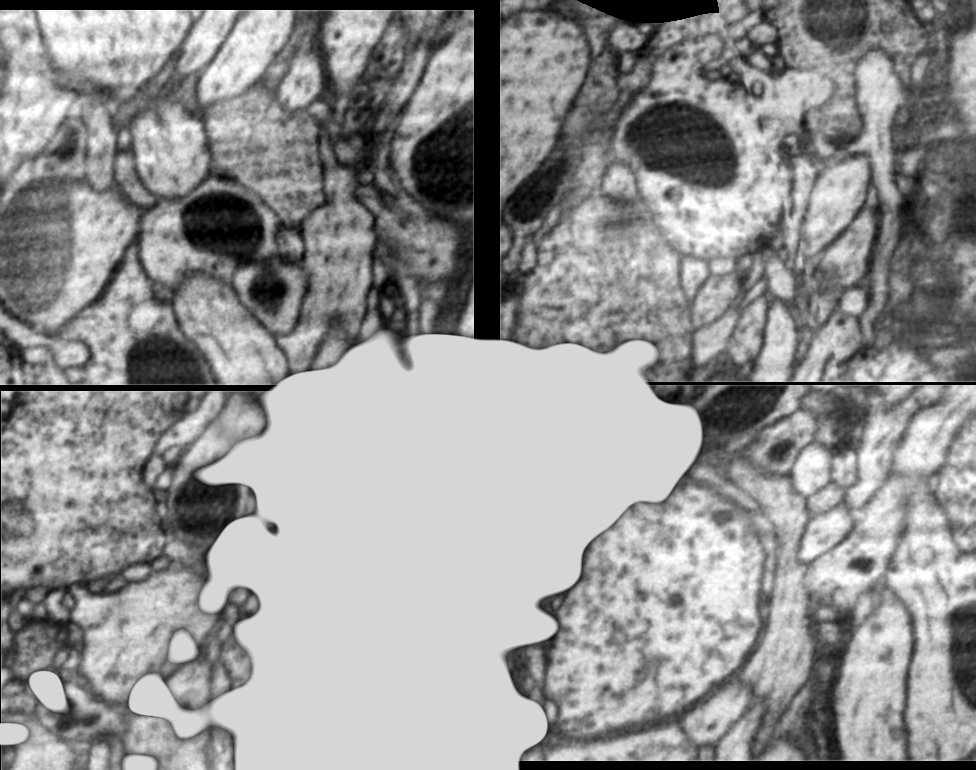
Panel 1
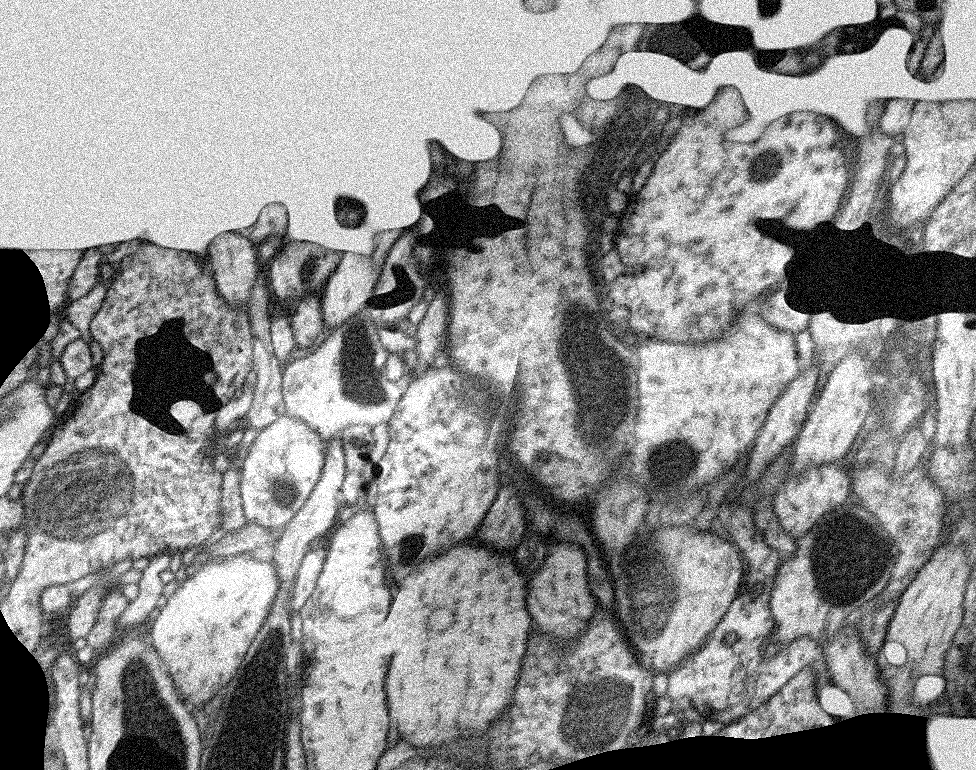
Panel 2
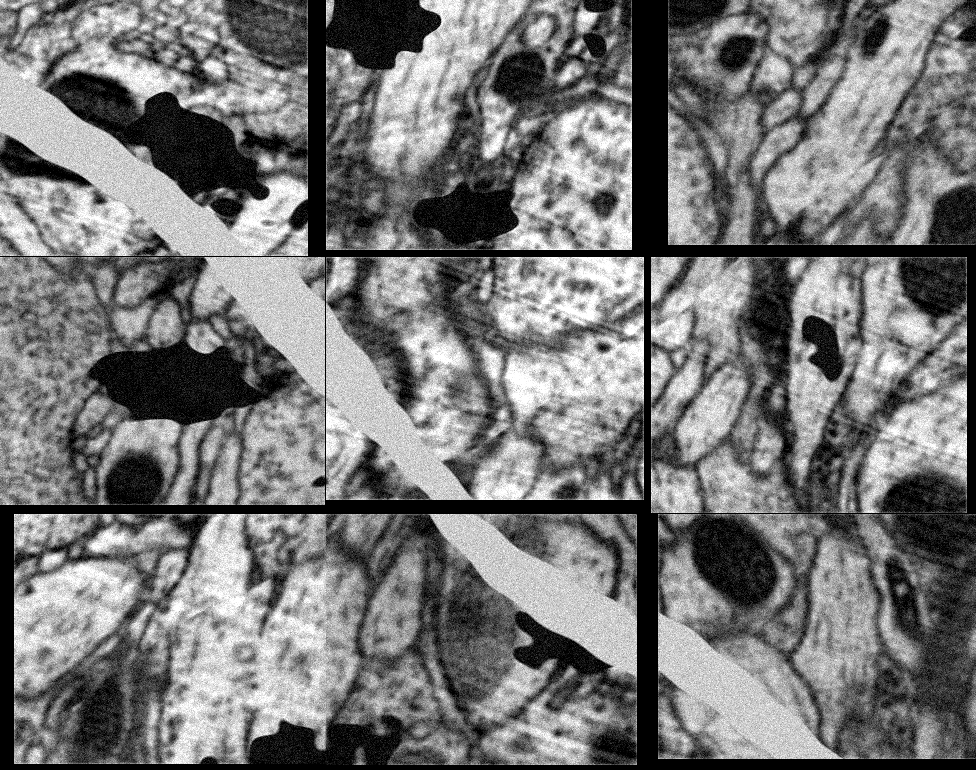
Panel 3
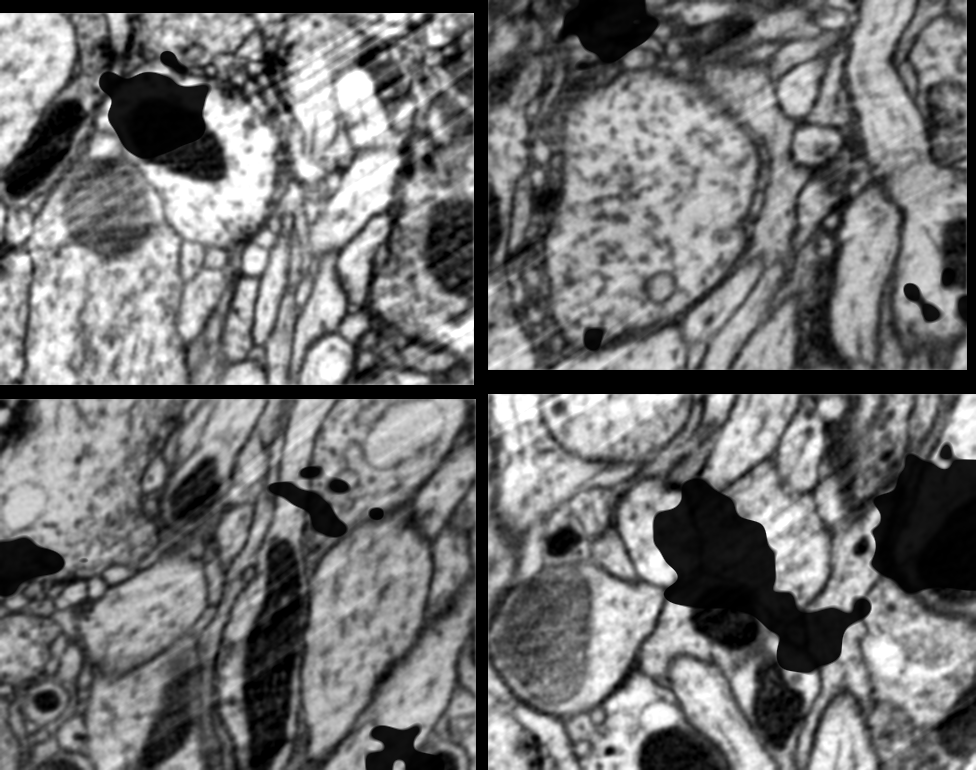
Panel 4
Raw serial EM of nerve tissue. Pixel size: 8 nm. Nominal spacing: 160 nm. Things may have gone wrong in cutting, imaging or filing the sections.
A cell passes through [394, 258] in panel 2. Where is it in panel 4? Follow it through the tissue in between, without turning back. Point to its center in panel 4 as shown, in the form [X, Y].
[354, 269]

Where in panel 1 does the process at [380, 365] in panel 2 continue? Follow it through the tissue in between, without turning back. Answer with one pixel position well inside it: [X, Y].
[772, 372]

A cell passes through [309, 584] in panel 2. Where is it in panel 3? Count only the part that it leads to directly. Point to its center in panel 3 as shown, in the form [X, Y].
[171, 567]

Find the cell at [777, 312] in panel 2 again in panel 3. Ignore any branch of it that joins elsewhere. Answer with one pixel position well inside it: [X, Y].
[670, 328]

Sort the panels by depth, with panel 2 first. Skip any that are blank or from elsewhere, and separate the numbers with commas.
2, 3, 1, 4

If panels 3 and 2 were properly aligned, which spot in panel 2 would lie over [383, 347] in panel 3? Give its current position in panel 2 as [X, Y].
[494, 367]

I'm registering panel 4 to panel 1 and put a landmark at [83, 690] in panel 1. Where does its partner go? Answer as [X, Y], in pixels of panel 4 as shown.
[64, 682]

